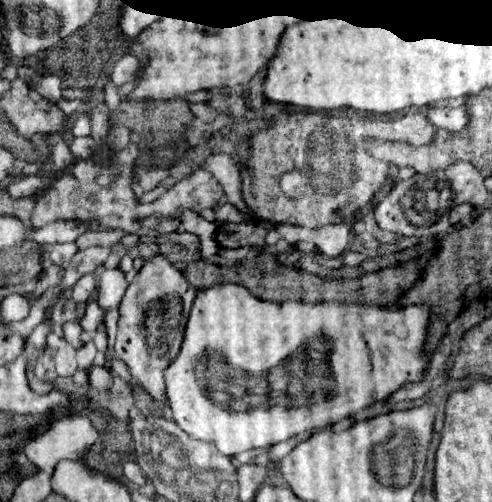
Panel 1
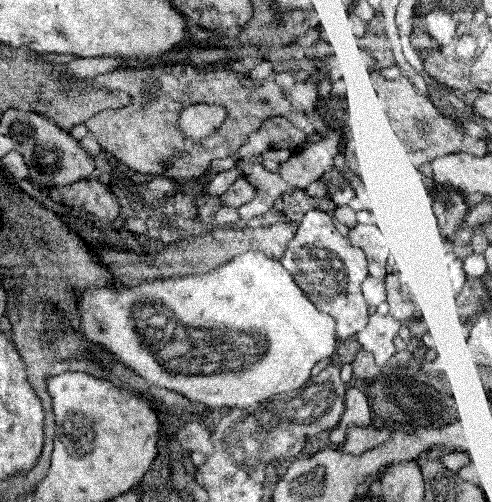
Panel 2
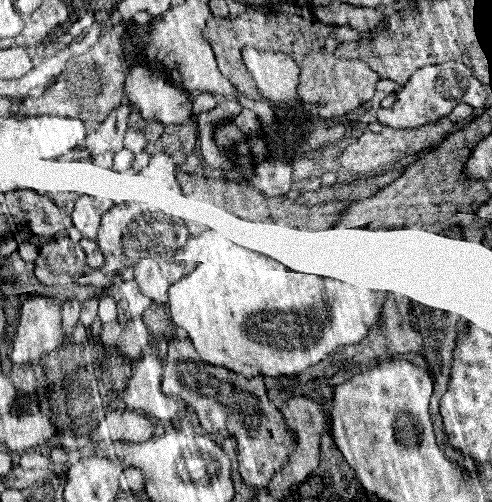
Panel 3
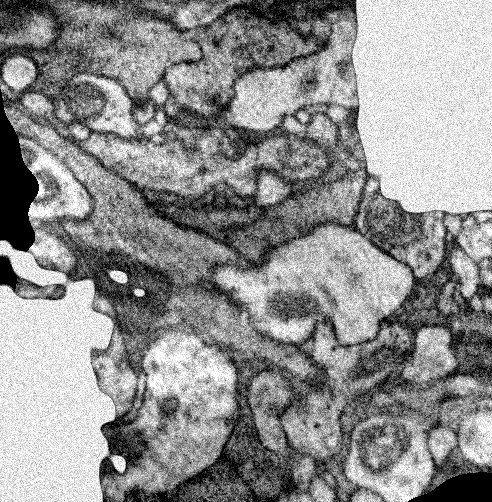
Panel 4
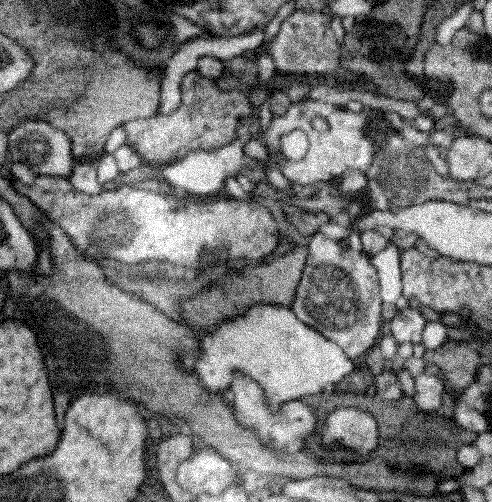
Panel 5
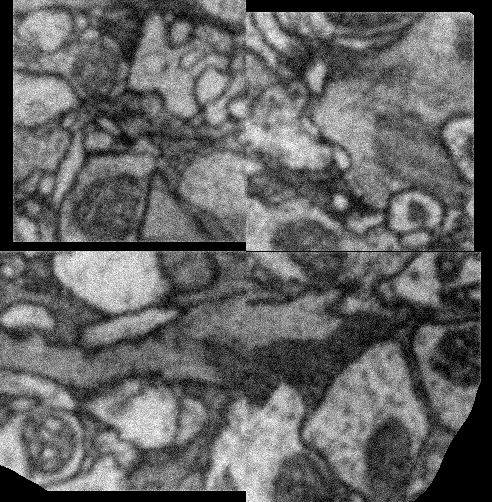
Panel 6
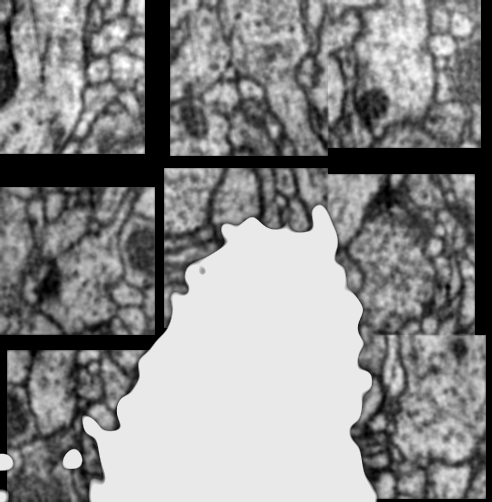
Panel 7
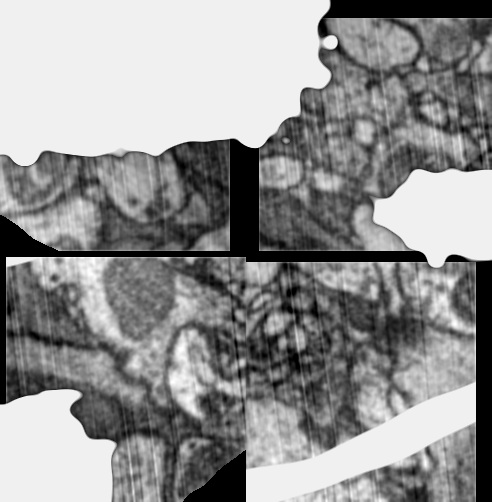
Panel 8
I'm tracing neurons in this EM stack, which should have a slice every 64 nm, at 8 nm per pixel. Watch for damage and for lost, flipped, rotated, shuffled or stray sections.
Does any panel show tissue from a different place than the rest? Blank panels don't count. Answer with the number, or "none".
7

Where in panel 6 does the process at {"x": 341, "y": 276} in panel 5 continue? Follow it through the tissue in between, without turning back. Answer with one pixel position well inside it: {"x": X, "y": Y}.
{"x": 105, "y": 207}

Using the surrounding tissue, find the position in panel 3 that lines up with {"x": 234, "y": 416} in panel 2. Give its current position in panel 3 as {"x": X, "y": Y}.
{"x": 258, "y": 392}

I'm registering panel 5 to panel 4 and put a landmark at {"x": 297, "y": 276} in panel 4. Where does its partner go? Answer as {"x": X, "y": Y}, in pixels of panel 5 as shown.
{"x": 226, "y": 346}

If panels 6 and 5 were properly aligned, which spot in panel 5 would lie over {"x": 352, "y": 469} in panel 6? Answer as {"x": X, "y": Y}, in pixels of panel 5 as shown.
{"x": 1, "y": 450}

